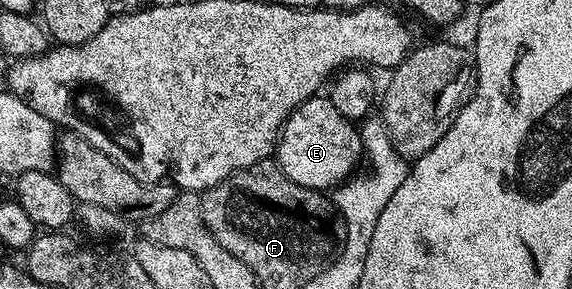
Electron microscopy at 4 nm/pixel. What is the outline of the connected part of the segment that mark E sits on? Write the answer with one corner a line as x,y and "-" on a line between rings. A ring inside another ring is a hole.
316,96
301,103
283,123
274,157
293,184
327,192
356,173
355,165
358,162
360,165
364,157
363,141
359,139
356,123
341,116
330,97

